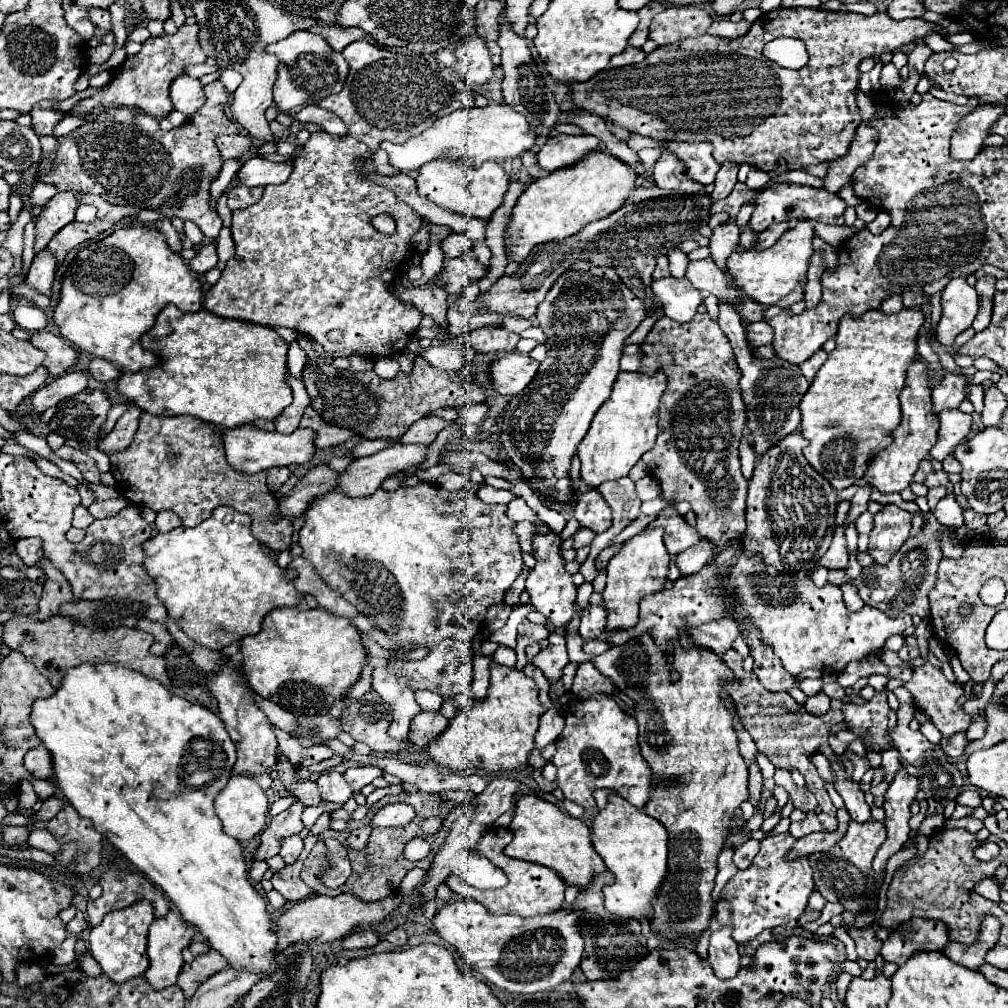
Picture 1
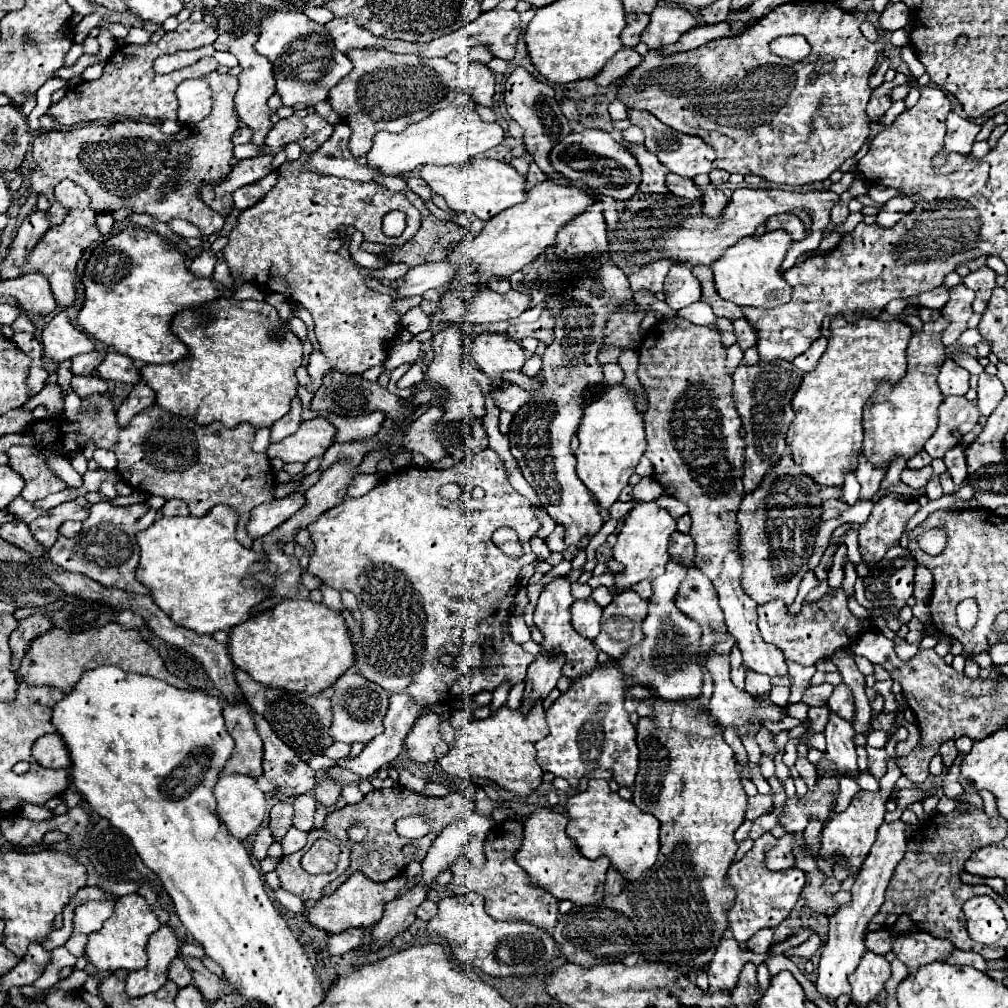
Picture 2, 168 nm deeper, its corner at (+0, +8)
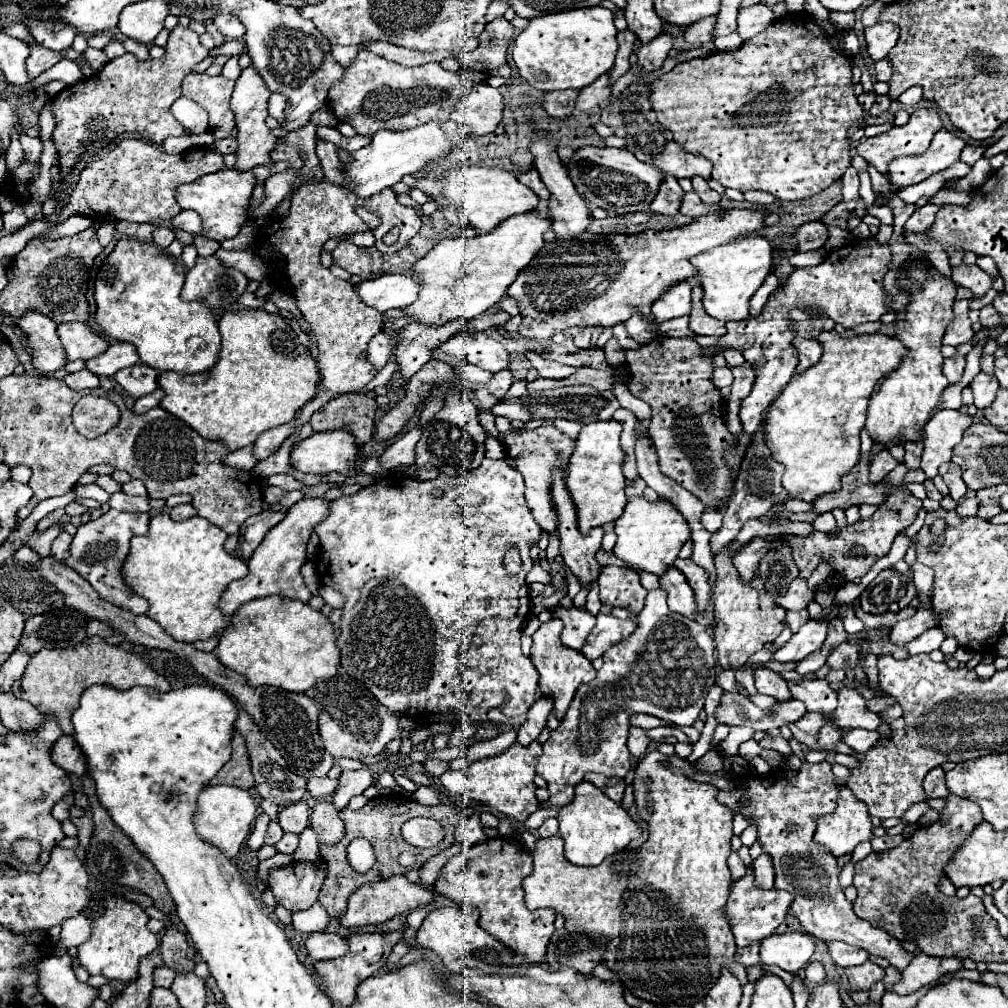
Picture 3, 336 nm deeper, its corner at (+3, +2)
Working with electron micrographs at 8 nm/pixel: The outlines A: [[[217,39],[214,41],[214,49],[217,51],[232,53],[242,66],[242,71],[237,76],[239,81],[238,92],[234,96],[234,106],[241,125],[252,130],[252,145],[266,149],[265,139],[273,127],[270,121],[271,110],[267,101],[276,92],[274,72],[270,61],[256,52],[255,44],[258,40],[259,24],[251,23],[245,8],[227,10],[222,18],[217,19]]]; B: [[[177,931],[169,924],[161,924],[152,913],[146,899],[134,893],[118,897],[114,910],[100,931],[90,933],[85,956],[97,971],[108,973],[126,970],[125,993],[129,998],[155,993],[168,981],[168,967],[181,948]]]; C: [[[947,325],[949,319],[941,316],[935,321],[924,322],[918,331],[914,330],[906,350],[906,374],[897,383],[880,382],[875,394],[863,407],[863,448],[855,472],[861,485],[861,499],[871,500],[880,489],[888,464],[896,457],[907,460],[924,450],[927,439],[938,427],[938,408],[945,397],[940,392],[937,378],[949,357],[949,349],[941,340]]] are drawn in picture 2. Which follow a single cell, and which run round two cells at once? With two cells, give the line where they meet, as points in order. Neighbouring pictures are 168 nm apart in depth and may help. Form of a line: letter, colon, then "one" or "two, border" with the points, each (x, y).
A: one
B: two, border (161, 924), (148, 938), (145, 945), (145, 966), (131, 970), (128, 973)
C: two, border (862, 455), (873, 464), (887, 464)

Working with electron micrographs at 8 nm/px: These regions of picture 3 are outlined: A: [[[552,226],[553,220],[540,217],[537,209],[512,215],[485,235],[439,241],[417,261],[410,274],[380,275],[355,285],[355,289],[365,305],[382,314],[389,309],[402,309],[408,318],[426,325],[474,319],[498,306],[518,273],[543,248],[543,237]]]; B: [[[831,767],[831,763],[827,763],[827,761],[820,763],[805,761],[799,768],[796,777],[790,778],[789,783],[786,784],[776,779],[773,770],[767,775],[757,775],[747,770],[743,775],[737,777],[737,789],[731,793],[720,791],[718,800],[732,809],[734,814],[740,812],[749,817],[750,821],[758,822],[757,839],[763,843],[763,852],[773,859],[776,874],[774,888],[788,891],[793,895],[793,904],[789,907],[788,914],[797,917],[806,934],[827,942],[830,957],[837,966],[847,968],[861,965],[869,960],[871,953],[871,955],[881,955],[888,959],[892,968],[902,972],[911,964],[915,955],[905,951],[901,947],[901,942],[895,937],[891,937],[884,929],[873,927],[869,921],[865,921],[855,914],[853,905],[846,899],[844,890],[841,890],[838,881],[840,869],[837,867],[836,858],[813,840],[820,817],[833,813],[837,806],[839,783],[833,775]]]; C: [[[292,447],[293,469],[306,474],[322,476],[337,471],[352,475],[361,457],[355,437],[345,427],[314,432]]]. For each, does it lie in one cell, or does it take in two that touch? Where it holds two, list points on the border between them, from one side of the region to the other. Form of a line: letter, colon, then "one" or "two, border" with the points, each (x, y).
A: two, border (409, 275), (419, 283), (419, 291), (417, 298), (402, 310)
B: two, border (826, 941), (831, 939), (842, 940), (864, 948), (869, 953)
C: one

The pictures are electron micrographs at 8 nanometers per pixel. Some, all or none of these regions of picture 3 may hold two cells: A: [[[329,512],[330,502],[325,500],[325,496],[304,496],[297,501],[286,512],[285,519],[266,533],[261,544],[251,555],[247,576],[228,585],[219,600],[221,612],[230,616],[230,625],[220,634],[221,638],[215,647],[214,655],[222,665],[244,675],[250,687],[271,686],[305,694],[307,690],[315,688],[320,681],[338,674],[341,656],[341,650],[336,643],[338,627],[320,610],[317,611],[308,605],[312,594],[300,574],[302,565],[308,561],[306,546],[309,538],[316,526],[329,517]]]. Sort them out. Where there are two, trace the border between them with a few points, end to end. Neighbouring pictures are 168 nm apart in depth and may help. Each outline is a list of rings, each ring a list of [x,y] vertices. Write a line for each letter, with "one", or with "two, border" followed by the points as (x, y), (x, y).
A: two, border (306, 603), (296, 598), (271, 594), (244, 602), (230, 616)

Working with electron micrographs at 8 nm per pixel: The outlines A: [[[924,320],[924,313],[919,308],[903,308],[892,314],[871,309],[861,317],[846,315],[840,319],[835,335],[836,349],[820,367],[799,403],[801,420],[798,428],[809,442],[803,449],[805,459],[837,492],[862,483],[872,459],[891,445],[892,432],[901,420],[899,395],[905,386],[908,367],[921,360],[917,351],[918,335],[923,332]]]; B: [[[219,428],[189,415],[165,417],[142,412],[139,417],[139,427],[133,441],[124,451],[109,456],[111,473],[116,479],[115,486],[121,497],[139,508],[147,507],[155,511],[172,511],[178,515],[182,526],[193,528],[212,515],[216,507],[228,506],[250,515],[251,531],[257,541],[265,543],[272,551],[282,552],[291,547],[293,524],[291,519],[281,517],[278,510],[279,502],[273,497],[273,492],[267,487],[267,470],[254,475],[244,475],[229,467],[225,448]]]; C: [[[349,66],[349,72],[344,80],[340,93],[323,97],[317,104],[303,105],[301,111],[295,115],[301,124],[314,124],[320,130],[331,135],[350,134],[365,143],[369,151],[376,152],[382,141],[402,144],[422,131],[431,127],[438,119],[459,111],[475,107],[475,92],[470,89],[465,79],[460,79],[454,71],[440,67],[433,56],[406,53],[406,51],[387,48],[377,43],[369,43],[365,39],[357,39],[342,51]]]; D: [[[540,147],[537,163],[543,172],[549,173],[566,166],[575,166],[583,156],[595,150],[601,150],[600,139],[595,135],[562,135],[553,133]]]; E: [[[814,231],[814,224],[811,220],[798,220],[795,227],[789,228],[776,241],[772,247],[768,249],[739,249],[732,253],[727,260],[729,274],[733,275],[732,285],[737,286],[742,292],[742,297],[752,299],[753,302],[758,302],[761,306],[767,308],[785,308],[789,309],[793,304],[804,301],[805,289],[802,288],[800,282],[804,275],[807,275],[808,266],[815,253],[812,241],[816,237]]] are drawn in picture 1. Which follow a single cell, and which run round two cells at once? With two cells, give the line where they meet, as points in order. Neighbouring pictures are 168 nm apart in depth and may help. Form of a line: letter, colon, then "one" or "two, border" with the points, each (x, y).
A: one
B: one
C: two, border (316, 104), (334, 113), (344, 123), (348, 133)
D: one
E: one

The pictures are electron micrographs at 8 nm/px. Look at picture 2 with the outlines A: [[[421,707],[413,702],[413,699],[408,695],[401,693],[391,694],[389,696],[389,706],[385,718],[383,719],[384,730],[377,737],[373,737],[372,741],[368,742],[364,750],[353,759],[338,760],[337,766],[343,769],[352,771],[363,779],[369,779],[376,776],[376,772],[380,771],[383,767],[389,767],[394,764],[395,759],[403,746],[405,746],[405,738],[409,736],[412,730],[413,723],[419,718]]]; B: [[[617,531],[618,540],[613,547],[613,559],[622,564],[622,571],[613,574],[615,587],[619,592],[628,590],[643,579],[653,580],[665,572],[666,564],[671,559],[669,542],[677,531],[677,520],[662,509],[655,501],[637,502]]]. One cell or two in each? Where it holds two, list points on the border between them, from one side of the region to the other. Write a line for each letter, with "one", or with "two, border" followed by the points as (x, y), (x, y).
A: one
B: one

